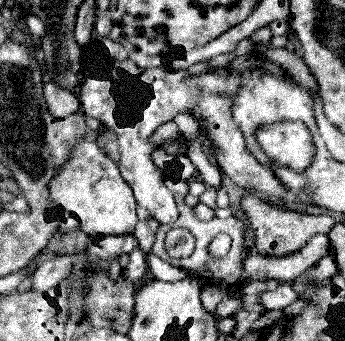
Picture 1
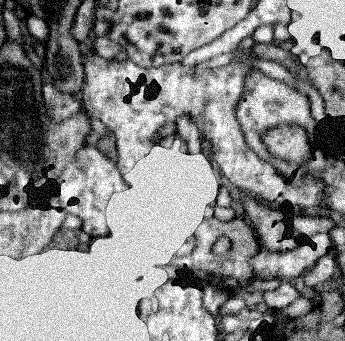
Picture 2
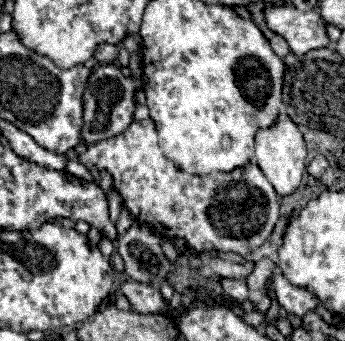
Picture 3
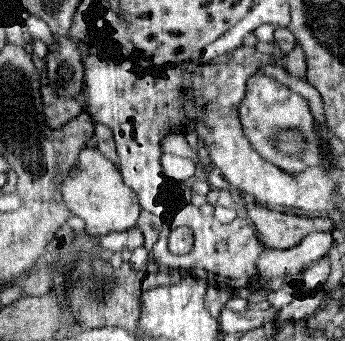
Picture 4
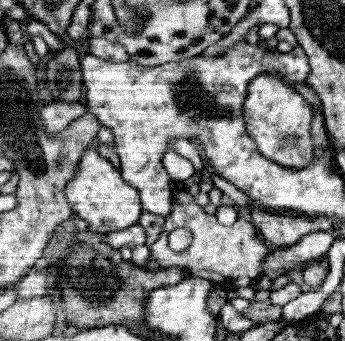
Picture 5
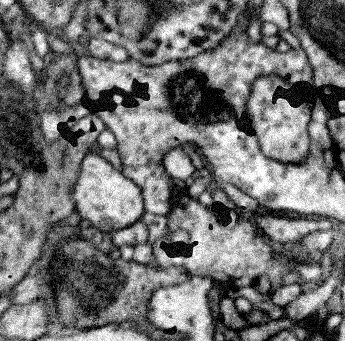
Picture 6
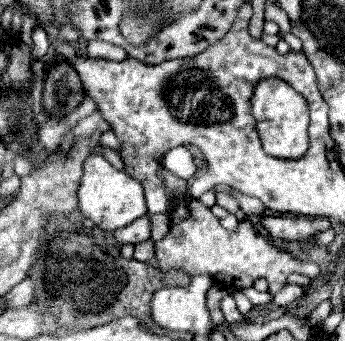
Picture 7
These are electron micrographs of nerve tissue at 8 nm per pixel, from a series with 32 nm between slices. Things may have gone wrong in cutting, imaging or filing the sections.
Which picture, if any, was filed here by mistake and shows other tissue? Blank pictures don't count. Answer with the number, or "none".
3

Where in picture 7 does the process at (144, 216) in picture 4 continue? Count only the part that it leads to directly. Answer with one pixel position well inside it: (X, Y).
(161, 224)

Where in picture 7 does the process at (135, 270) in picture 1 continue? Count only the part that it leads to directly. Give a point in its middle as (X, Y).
(145, 252)

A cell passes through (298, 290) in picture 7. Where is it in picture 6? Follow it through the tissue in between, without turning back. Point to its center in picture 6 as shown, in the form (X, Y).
(287, 294)

